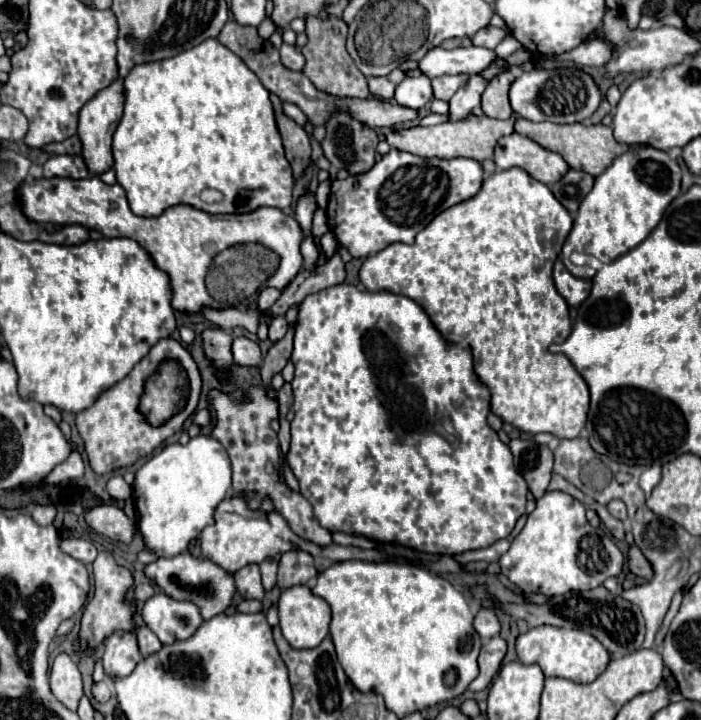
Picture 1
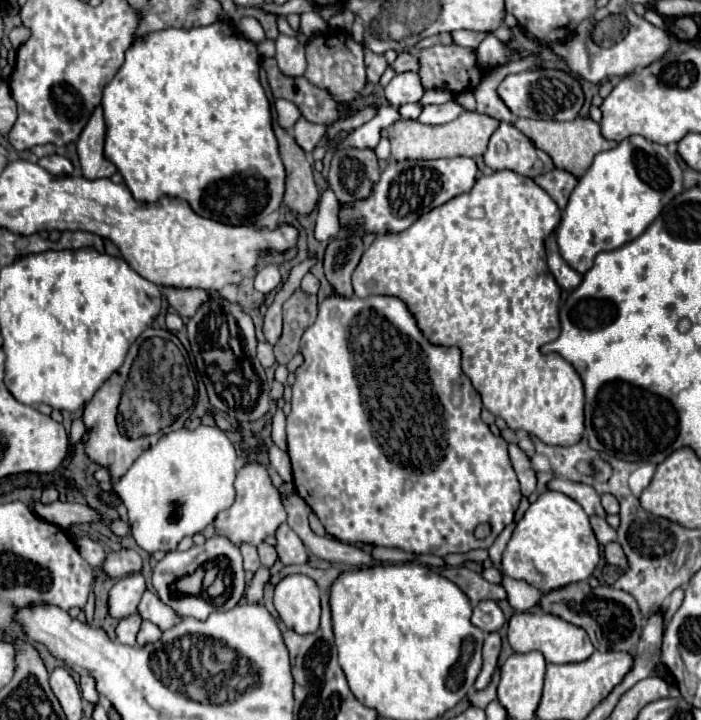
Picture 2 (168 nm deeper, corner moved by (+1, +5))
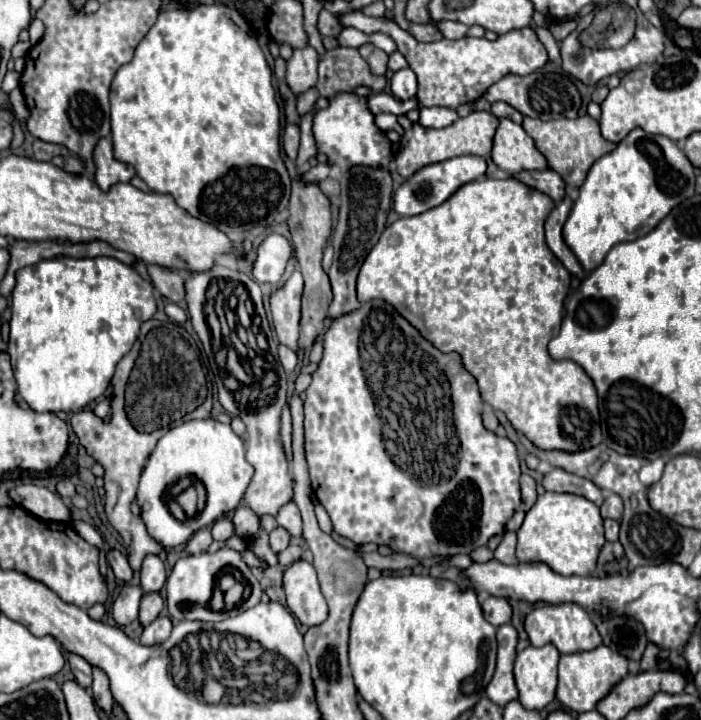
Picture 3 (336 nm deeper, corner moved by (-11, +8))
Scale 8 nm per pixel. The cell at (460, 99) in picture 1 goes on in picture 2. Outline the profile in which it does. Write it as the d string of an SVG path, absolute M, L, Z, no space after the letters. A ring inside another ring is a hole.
M452 99L444 105L426 105L422 107L422 113L418 117L420 123L424 125L444 125L444 123L450 123L454 121L464 109Z

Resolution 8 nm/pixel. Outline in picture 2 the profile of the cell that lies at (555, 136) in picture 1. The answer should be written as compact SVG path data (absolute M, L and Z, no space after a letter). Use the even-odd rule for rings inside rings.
M518 117L518 119L514 119L514 127L520 129L538 149L548 153L556 169L564 169L564 171L572 173L576 179L580 179L588 171L588 167L592 165L592 159L598 153L616 147L614 141L608 141L602 137L600 125L594 123L590 117L576 117L574 121L564 121L564 123L542 121L542 119L520 119Z

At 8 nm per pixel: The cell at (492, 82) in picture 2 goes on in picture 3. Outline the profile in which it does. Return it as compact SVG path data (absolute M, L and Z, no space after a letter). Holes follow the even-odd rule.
M494 102L492 104L492 114L498 116L498 118L510 118L512 122L522 124L522 114L516 108L512 108L510 104L506 104L506 102Z

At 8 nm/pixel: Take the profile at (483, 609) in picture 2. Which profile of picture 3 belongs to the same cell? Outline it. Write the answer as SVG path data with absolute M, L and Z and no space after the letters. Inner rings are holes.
M488 596L482 602L482 610L484 610L484 618L492 624L492 626L502 626L508 624L512 618L512 608L508 604L506 598L498 598L498 596Z

